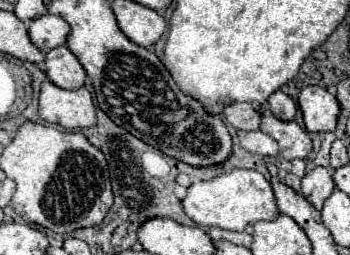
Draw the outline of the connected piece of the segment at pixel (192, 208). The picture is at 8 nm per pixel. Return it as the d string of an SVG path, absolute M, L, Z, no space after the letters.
M234 169L218 175L216 179L192 183L188 187L188 195L182 199L182 205L186 215L194 219L196 225L222 227L228 231L244 231L244 227L250 223L272 221L280 215L270 181L252 169Z

